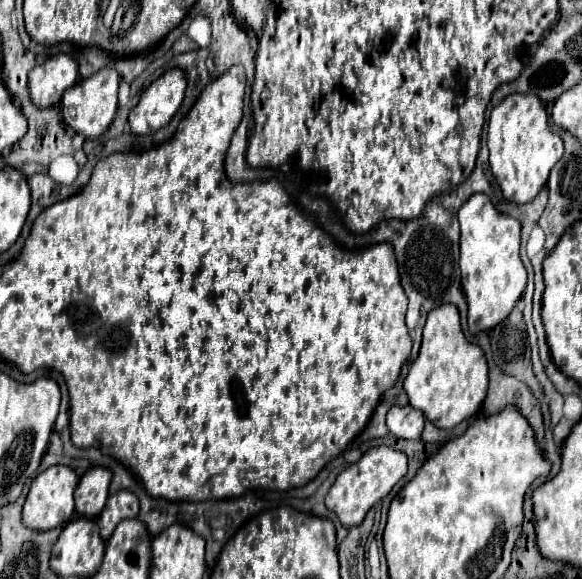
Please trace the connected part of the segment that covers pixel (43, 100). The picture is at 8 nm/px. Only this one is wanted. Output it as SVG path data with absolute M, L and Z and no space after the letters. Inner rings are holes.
M65 53L49 57L29 73L27 89L37 109L59 105L63 93L77 83L77 61Z

